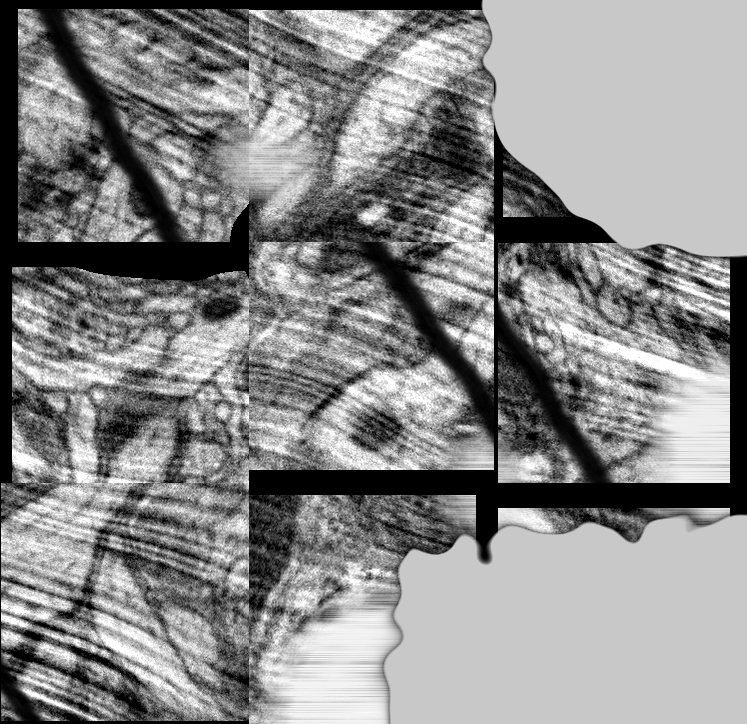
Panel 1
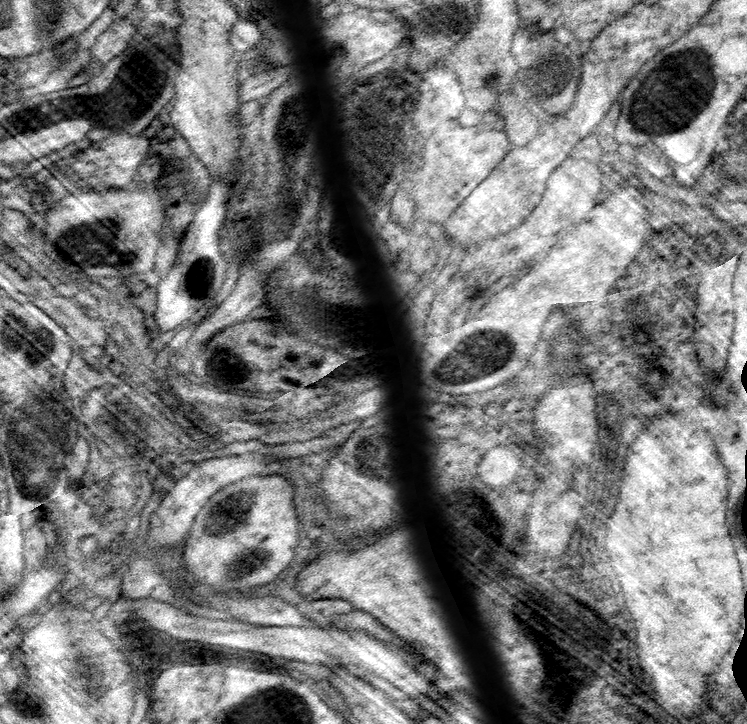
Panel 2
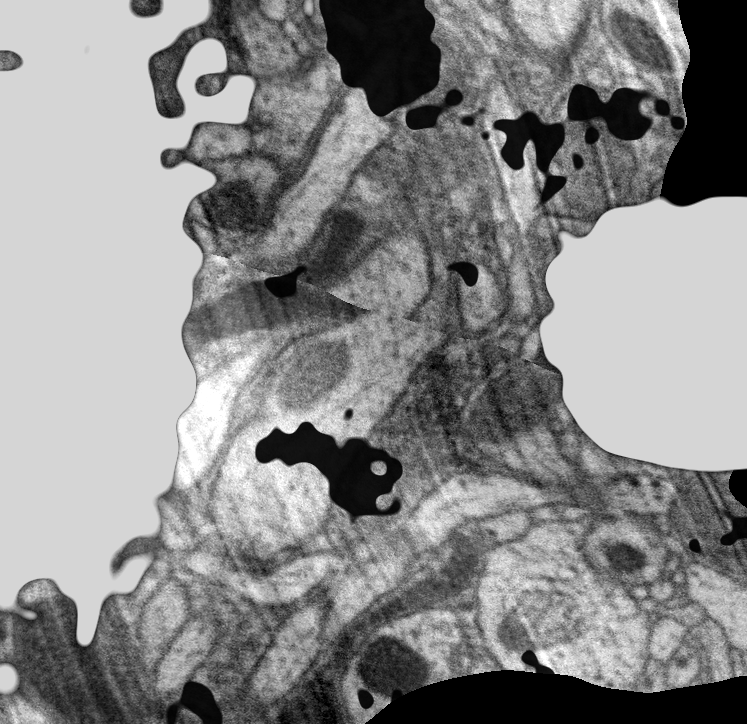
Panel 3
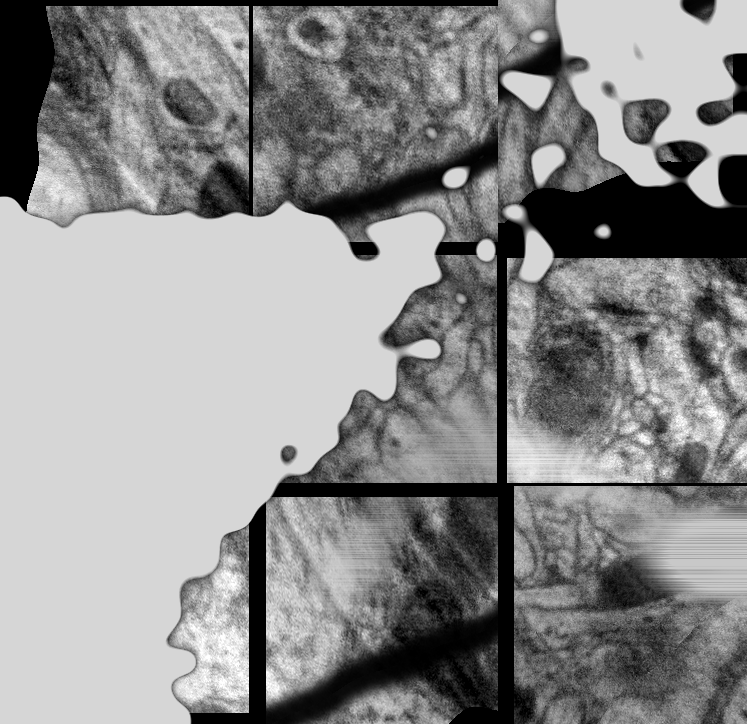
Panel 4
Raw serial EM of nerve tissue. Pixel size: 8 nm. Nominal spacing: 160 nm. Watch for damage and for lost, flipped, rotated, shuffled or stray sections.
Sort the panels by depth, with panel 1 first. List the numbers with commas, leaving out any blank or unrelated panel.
1, 3, 4, 2

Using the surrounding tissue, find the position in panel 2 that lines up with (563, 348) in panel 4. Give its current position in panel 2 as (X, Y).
(396, 95)

